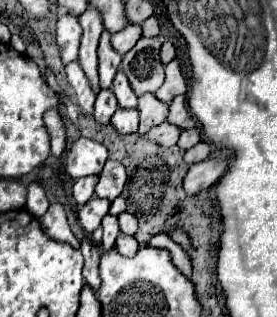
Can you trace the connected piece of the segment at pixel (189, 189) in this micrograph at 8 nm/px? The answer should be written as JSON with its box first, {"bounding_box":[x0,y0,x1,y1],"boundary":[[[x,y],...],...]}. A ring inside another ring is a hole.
{"bounding_box":[184,160,228,196],"boundary":[[[204,160],[196,166],[190,166],[188,174],[184,176],[184,192],[188,196],[196,196],[200,194],[202,190],[210,188],[212,184],[218,182],[218,178],[224,174],[228,162],[222,160],[222,162],[216,162],[216,160]]]}

